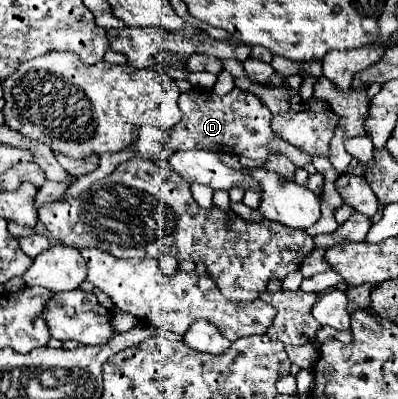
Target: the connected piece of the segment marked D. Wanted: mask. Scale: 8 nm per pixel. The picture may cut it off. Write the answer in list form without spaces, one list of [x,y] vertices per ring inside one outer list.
[[[234,87],[228,95],[220,97],[214,91],[190,91],[180,95],[180,109],[182,109],[182,119],[178,125],[172,129],[152,129],[144,127],[140,129],[138,141],[134,141],[128,151],[132,151],[140,159],[156,159],[156,153],[160,149],[170,149],[170,151],[180,151],[180,149],[212,149],[220,153],[230,153],[238,157],[250,157],[265,162],[272,151],[279,150],[284,153],[297,168],[303,168],[312,162],[312,157],[298,148],[282,141],[272,133],[270,121],[272,113],[270,109],[262,103],[262,99],[248,91],[242,91]]]

